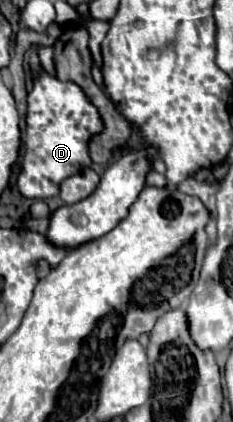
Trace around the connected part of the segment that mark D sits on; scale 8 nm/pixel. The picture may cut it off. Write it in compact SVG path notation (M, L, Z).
M43 73L33 91L27 97L27 129L24 133L24 154L21 162L21 173L17 177L17 187L23 197L29 199L47 199L59 195L59 185L63 179L79 173L81 169L91 167L89 157L89 137L103 129L99 111L89 103L81 87L75 83L59 81Z

